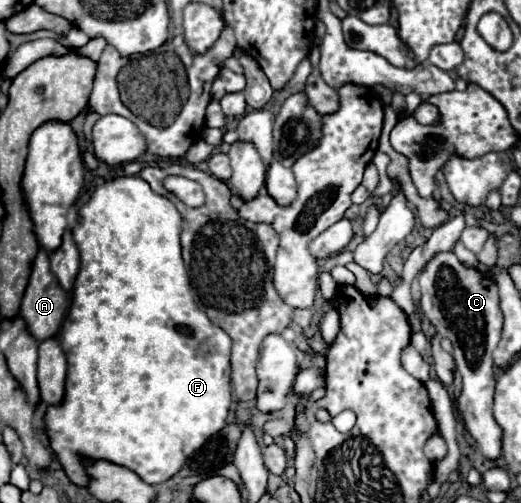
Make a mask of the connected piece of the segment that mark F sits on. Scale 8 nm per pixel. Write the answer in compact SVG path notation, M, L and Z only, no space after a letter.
M117 176L101 186L95 188L91 198L79 208L79 218L73 232L73 240L79 248L81 254L81 268L75 280L73 288L73 302L69 308L69 314L63 322L61 334L59 334L59 344L67 356L69 370L67 370L67 382L65 382L65 398L63 406L49 406L45 412L45 424L47 424L47 434L51 438L51 448L57 454L59 462L63 464L67 476L71 482L79 486L87 486L89 478L79 462L81 456L89 458L101 458L109 460L113 464L121 464L129 470L133 470L137 476L143 478L147 484L159 484L175 476L185 460L203 446L205 440L209 440L213 434L217 434L225 426L225 418L229 414L229 404L231 404L231 354L229 354L229 334L215 326L205 312L201 312L191 294L191 284L187 276L185 262L181 258L181 244L179 244L179 234L181 234L181 218L173 202L167 198L155 194L147 182L139 176Z

